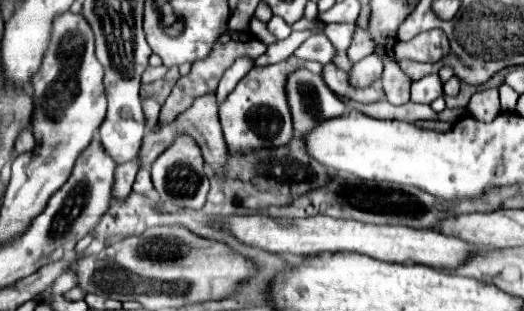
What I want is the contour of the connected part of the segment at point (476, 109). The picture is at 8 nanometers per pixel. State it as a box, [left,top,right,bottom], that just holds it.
[468,89,500,121]

